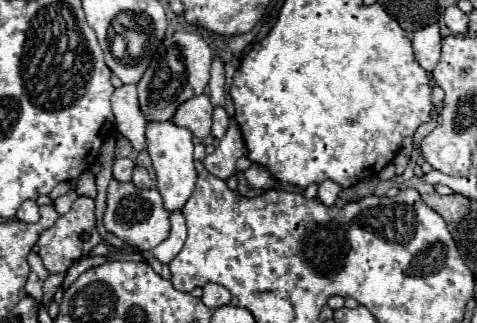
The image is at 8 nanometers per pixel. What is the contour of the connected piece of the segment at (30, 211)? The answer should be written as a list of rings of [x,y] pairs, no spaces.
[[[24,201],[20,207],[18,207],[18,213],[16,217],[24,223],[36,223],[40,219],[40,213],[38,213],[38,205],[36,201]]]

